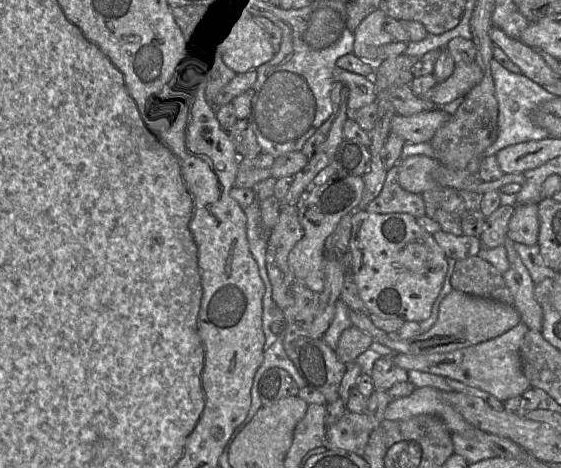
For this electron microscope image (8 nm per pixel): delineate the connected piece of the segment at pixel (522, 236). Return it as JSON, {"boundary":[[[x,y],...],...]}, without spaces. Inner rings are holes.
{"boundary":[[[517,204],[508,223],[507,237],[533,246],[538,243],[539,227],[538,204]]]}

